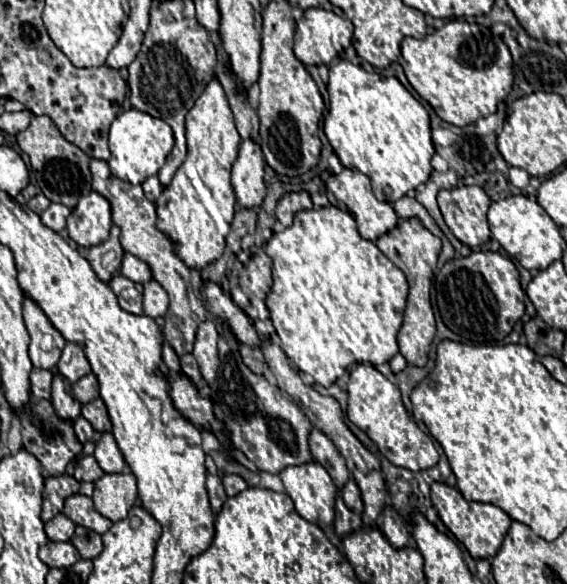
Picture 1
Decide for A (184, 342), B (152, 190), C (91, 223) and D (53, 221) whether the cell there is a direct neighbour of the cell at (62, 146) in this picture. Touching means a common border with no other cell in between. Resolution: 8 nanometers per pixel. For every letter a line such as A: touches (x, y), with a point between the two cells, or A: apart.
A: touches (90, 173)
B: apart
C: touches (80, 197)
D: touches (62, 204)

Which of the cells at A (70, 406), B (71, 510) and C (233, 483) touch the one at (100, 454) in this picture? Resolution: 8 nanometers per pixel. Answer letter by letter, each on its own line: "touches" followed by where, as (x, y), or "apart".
A: apart
B: apart
C: apart

